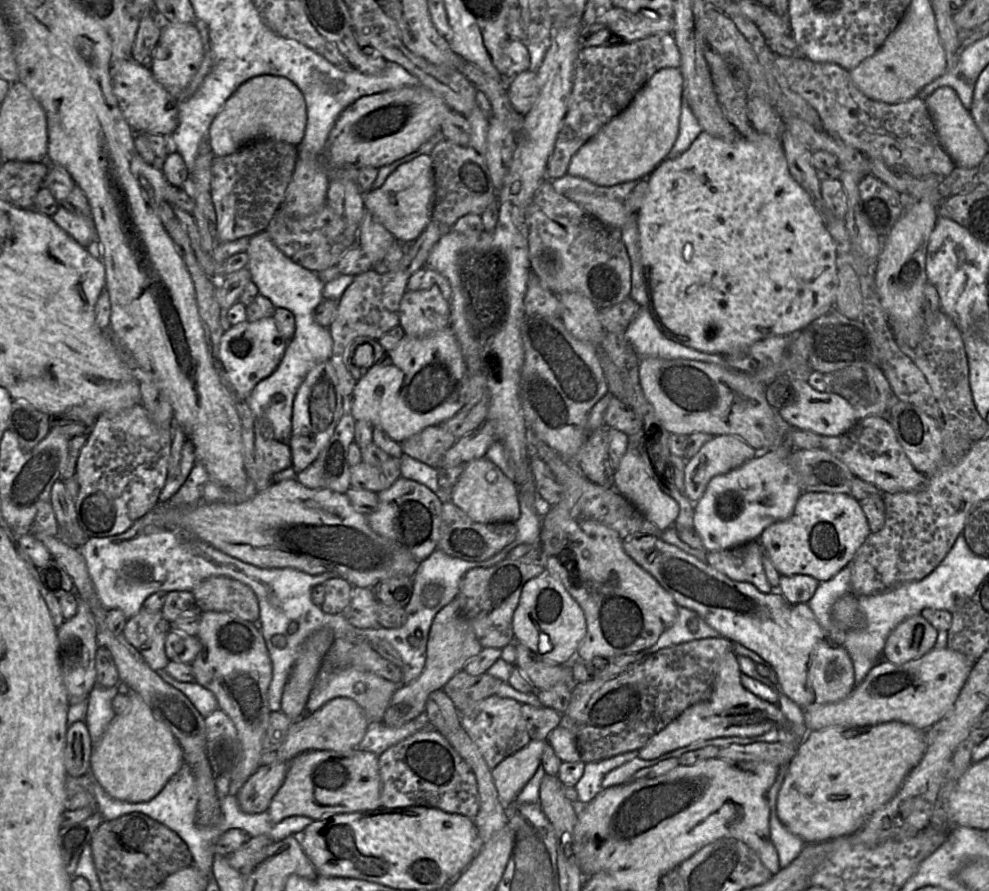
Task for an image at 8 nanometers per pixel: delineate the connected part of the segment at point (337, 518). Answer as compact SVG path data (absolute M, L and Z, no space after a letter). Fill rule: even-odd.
M296 477L288 480L282 480L276 484L271 484L265 490L254 493L249 499L241 503L202 503L192 508L174 507L173 509L166 509L163 511L163 513L161 513L161 518L158 520L158 525L184 528L217 550L259 568L292 568L310 575L331 573L335 576L343 578L352 587L371 588L376 583L388 578L396 576L414 577L421 562L417 560L407 549L375 533L371 529L367 517L355 510L350 499L345 493L339 493L329 488L311 489L301 484Z

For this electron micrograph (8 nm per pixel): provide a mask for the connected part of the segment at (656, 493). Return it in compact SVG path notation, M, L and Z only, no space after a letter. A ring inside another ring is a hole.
M631 438L629 448L622 457L619 467L614 472L613 487L628 501L630 501L661 532L674 525L675 520L678 516L679 506L673 498L663 492L657 480L652 476L650 470L632 446Z

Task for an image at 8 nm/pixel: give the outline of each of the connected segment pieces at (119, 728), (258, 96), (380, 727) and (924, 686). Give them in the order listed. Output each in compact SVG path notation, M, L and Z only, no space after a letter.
M132 691L128 695L131 700L129 710L121 715L116 715L102 737L92 747L91 773L112 797L127 802L144 802L155 797L181 768L184 764L183 751L168 726L154 716L143 699Z
M259 75L245 79L228 97L209 129L214 157L230 155L241 147L260 140L275 140L298 145L305 134L307 107L298 87L284 75Z
M381 722L371 723L357 748L380 756L388 748L397 744L397 741L405 737L414 727L414 724L409 723L399 728L390 728Z
M948 647L933 648L919 659L902 665L895 665L886 660L880 661L845 699L804 709L805 725L809 732L814 732L831 726L866 727L898 721L919 731L926 731L952 709L968 680L972 667L973 664L964 655Z

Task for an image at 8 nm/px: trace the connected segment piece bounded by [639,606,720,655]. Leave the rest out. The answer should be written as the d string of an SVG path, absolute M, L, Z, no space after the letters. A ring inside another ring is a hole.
M678 606L677 618L673 625L660 635L655 644L639 652L650 655L677 644L710 637L720 637L720 635L698 613Z

